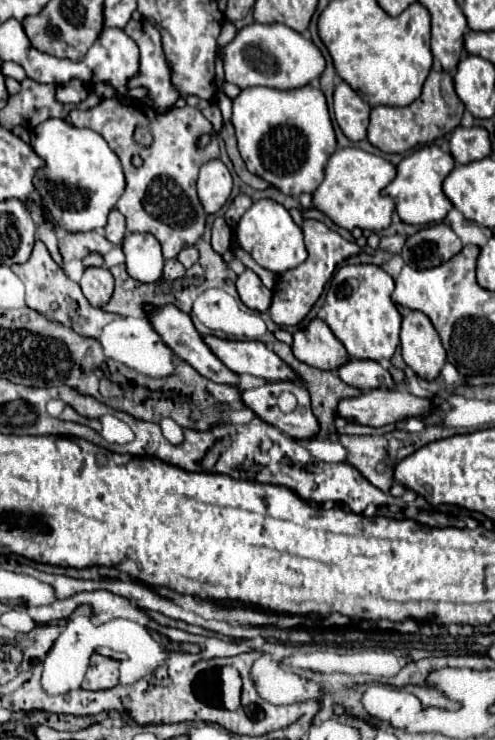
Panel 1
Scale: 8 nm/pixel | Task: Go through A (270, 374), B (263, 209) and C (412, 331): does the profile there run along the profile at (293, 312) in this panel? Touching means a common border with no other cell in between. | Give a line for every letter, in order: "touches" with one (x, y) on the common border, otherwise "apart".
A: apart
B: touches (303, 241)
C: apart

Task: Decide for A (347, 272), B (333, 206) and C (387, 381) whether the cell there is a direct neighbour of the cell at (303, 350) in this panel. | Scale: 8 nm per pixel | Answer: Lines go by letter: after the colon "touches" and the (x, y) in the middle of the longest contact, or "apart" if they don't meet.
A: touches (335, 336)
B: apart
C: touches (342, 364)

